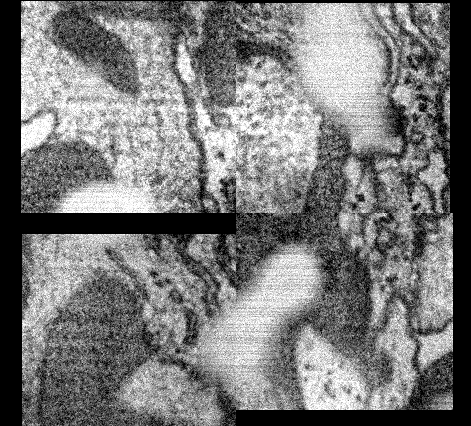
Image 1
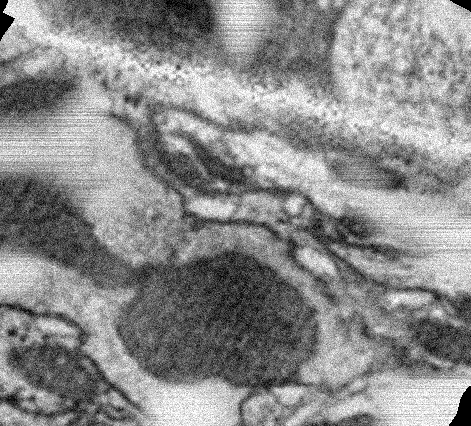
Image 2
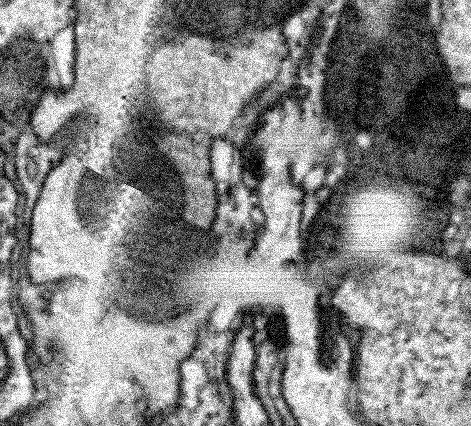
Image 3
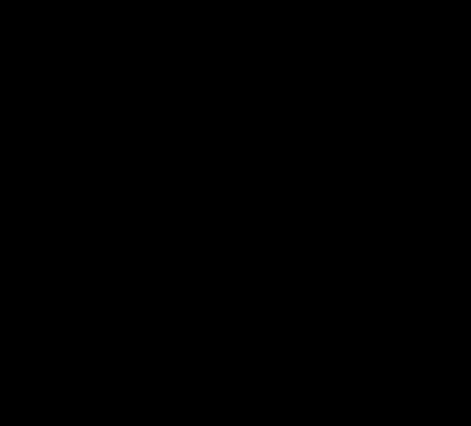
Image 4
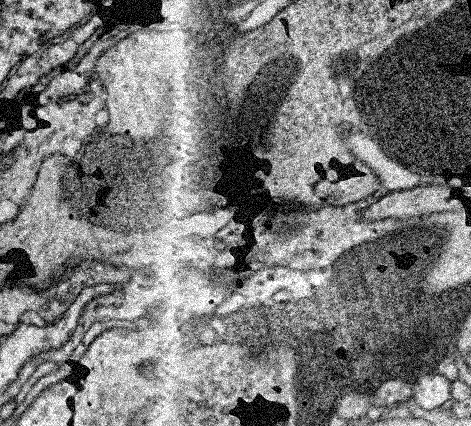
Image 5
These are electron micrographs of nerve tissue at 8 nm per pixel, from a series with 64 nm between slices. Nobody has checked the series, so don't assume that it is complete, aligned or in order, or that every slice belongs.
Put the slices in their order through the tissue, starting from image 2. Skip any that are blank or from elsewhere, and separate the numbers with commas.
2, 3, 5, 1

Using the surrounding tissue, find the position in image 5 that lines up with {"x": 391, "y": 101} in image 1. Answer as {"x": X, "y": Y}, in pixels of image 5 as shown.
{"x": 147, "y": 318}

